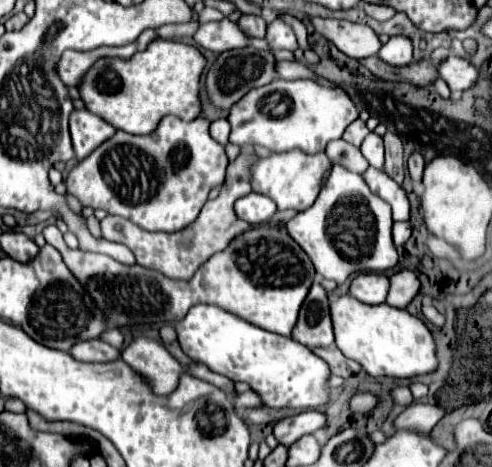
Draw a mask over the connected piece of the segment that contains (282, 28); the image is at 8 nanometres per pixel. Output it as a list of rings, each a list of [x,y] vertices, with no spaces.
[[[275,19],[267,25],[265,41],[271,49],[289,49],[289,51],[297,49],[297,39],[295,39],[293,29],[289,25],[285,25],[283,21],[279,21],[279,19]]]

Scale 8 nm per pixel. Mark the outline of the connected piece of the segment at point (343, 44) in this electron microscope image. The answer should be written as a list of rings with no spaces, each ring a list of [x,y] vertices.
[[[309,17],[313,29],[321,33],[327,41],[331,41],[339,51],[353,59],[363,59],[377,55],[381,41],[369,25],[345,21],[345,19],[323,19]]]

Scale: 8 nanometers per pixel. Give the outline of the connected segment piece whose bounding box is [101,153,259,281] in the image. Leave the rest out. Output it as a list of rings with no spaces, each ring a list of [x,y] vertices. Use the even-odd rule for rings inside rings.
[[[241,153],[235,161],[229,163],[227,167],[227,175],[225,175],[225,181],[223,181],[223,187],[219,191],[219,195],[215,199],[209,199],[199,217],[187,225],[185,229],[181,231],[175,231],[175,233],[165,233],[165,231],[145,231],[133,223],[129,223],[127,219],[123,217],[115,217],[115,215],[107,215],[103,221],[101,221],[101,235],[109,241],[119,241],[123,245],[127,245],[137,263],[143,265],[143,267],[149,267],[149,269],[159,269],[161,273],[165,273],[167,277],[171,279],[191,279],[195,269],[199,269],[199,265],[203,265],[203,261],[207,261],[211,255],[215,255],[219,249],[227,247],[229,241],[233,237],[237,237],[239,233],[243,233],[249,223],[241,221],[235,211],[233,211],[233,203],[251,193],[251,171],[253,171],[253,163],[257,161],[259,157],[255,153]],[[117,225],[121,229],[117,229]]]

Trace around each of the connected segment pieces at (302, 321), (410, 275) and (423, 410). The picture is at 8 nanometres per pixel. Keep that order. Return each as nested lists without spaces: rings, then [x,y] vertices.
[[[315,281],[299,309],[299,319],[291,337],[305,347],[333,347],[333,329],[329,317],[327,291]]]
[[[399,271],[389,277],[389,293],[387,301],[391,307],[407,307],[407,303],[417,295],[419,291],[419,279],[413,271]]]
[[[411,403],[405,407],[393,421],[395,429],[411,429],[411,431],[431,431],[437,421],[445,415],[443,407],[439,405],[429,405],[429,403]]]

